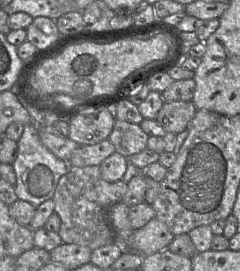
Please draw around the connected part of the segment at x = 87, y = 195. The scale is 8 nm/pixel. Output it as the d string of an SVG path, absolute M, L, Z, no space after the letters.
M100 166L69 167L58 181L54 196L54 212L61 219L58 231L63 243L82 245L94 250L115 241L115 232L108 220L108 208L123 200L127 184L122 180L108 182L101 176Z

